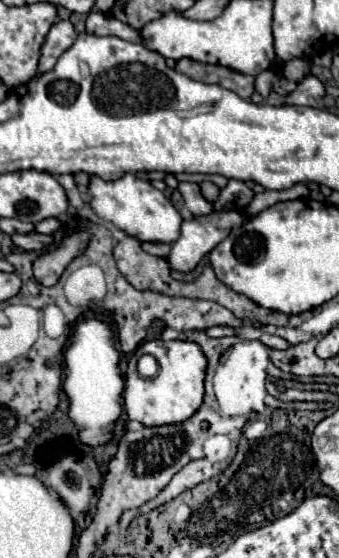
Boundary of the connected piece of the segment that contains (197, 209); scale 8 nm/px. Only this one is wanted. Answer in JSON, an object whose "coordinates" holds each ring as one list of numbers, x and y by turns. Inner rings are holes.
{"coordinates":[[181,182,179,184,179,192,183,194,185,206,187,206,187,210,193,216,203,216,203,214,209,214,213,210,213,204,203,198,199,184,195,182]]}

